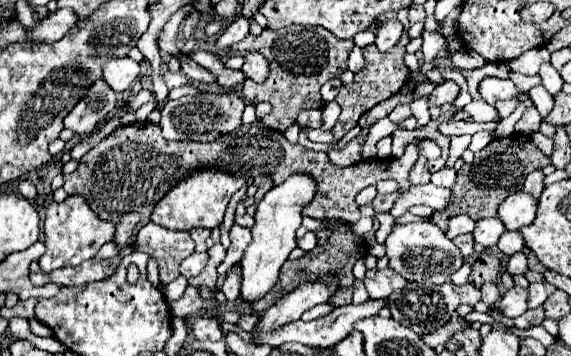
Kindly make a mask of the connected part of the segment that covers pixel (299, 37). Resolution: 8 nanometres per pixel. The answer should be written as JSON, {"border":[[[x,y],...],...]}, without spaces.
{"border":[[[289,25],[283,29],[265,29],[259,37],[247,35],[239,45],[239,51],[257,51],[263,53],[269,61],[269,77],[263,83],[245,81],[243,95],[245,101],[269,101],[273,111],[263,119],[263,123],[275,131],[285,131],[291,123],[295,123],[297,115],[303,109],[321,109],[323,99],[319,89],[333,77],[339,77],[347,71],[347,57],[353,49],[353,41],[339,39],[331,31],[323,27],[303,27],[303,25]]]}

